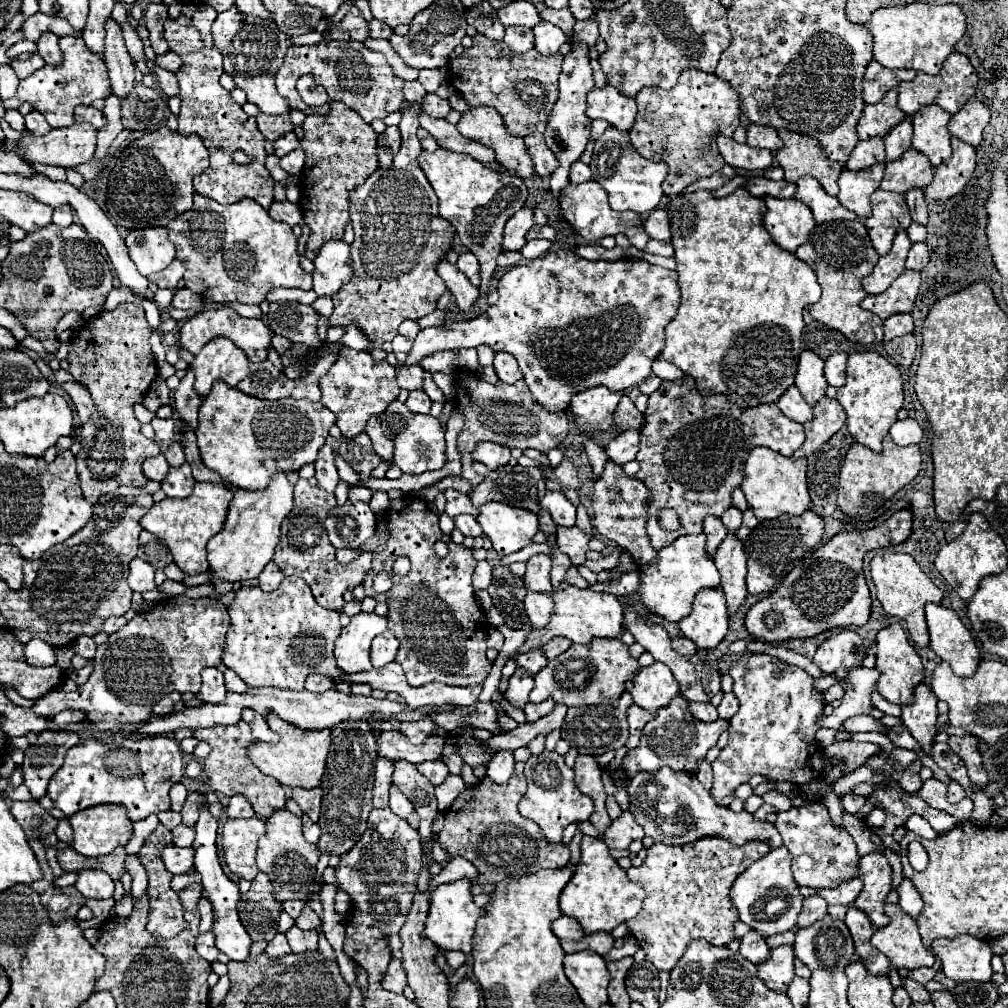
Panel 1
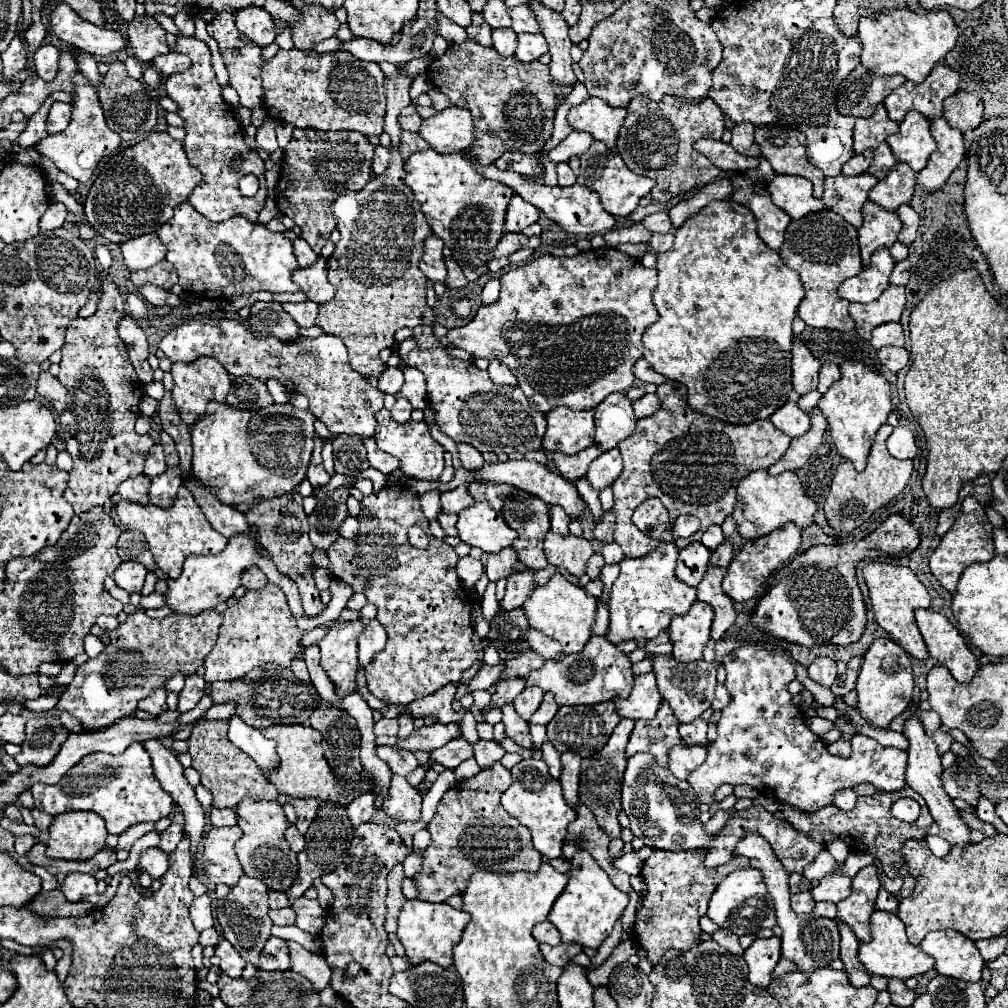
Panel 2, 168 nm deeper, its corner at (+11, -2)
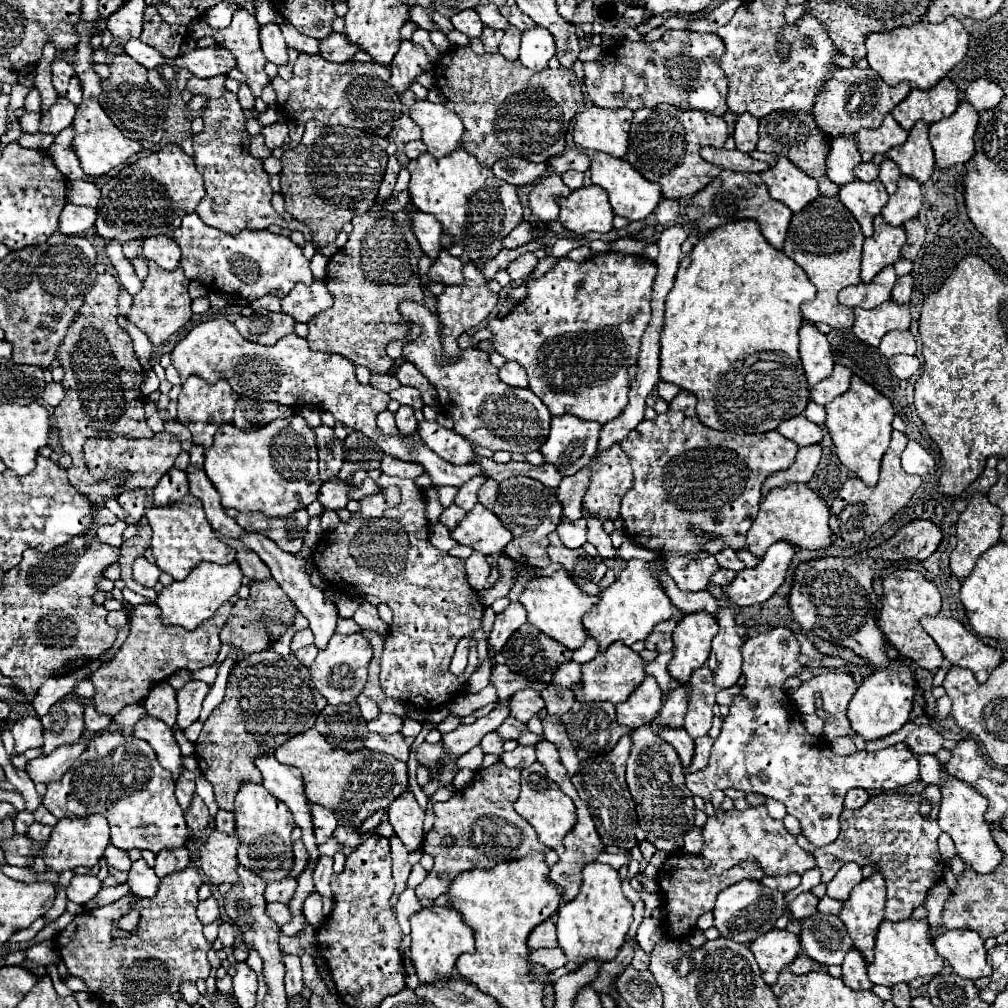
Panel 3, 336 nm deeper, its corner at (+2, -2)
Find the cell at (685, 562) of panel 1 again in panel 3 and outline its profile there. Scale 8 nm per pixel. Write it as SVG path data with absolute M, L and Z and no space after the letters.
M632 559L622 569L620 577L600 593L598 605L582 617L584 629L588 631L590 637L598 641L600 651L604 651L614 641L624 641L624 645L632 645L638 639L646 639L654 629L654 625L666 619L680 621L684 617L684 611L678 611L678 607L670 603L666 589L658 579L660 573L664 571L666 571L664 559L654 559L648 563Z

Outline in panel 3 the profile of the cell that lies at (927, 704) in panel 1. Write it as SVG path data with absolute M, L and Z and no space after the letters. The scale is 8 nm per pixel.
M944 765L940 769L940 779L942 779L942 787L940 787L942 799L940 799L940 805L938 805L940 807L938 809L940 829L946 831L952 837L958 855L974 871L978 871L978 873L994 871L994 867L998 867L998 863L1002 859L1002 851L998 849L998 845L992 839L992 833L988 829L988 823L984 821L984 811L988 807L986 797L978 795L978 791L974 791L968 783L954 779L954 775L950 775Z

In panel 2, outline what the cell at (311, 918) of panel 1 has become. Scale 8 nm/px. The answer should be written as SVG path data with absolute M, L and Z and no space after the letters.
M291 907L269 911L269 917L275 925L293 925L295 923L295 911Z

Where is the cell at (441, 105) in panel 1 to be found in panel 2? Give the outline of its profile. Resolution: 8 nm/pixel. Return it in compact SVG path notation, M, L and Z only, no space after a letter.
M409 105L409 107L405 107L403 111L401 111L401 115L399 115L399 125L401 125L401 129L405 129L405 131L419 131L419 127L421 127L421 117L417 115L417 111L415 111L415 105Z

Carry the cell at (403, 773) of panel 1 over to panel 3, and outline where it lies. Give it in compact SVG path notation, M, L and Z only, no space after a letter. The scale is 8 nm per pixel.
M412 791L402 793L388 807L388 821L394 827L396 835L408 847L408 851L416 851L422 843L422 823L426 811L418 805Z

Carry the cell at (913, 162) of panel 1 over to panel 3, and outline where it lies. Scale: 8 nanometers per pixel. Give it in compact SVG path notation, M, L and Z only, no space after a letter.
M902 175L898 179L898 189L890 195L888 203L882 207L882 217L890 225L904 225L908 219L914 219L922 205L922 191L916 179Z

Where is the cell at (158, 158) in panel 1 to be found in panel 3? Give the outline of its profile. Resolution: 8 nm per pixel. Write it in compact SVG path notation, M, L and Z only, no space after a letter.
M166 145L122 167L104 183L98 201L96 231L104 239L116 239L120 243L146 239L158 233L170 235L180 225L182 217L196 209L202 197L204 179L194 167L192 157L186 155L180 145Z

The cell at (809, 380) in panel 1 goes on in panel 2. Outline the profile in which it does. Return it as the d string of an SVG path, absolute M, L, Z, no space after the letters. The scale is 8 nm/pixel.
M799 337L793 339L793 389L797 395L805 395L807 391L813 391L817 387L817 375L821 369L821 363L813 357L807 345L799 341Z

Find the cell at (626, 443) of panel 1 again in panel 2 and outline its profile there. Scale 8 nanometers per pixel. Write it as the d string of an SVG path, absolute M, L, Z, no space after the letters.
M611 449L603 455L599 455L587 471L587 481L591 483L591 487L601 493L605 487L613 485L615 479L621 475L623 463L621 463L621 455L617 449Z

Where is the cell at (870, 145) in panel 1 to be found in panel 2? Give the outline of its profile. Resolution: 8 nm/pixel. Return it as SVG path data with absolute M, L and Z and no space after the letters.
M865 151L865 153L859 153L859 155L853 155L845 167L843 167L843 175L861 175L869 169L871 165L871 159L873 159L873 151Z

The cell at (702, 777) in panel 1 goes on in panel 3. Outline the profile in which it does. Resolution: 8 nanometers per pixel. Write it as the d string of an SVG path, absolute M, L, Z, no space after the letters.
M668 729L660 737L676 749L676 753L680 755L682 767L690 767L690 759L694 757L694 739L690 739L686 729Z

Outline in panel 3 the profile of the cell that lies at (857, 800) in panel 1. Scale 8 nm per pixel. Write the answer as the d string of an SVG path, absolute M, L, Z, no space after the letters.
M850 789L844 797L844 807L848 809L860 809L868 801L868 793L864 789Z

